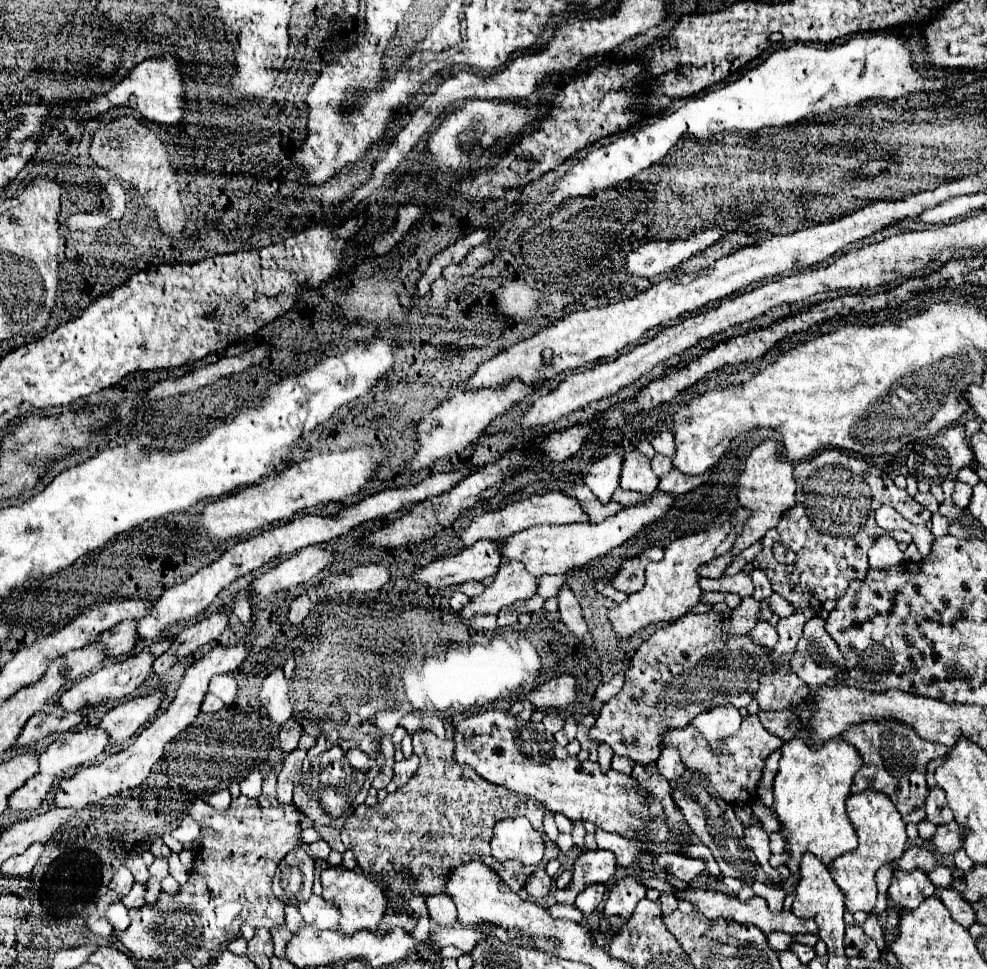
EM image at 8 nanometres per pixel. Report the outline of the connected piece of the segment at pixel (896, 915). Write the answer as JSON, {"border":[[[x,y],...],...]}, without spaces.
{"border":[[[896,870],[892,876],[892,884],[888,888],[888,898],[894,902],[894,906],[888,912],[888,930],[886,930],[886,950],[890,950],[892,938],[896,938],[896,922],[900,920],[902,910],[914,910],[920,906],[920,902],[928,896],[932,896],[936,886],[928,880],[926,872],[922,870]]]}

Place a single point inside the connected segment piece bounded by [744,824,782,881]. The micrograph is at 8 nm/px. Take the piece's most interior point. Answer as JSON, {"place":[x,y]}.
{"place":[757,840]}

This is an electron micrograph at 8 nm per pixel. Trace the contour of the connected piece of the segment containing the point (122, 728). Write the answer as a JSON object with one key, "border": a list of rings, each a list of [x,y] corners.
{"border":[[[160,688],[152,690],[146,696],[122,702],[110,712],[106,712],[106,716],[100,720],[98,726],[108,730],[112,742],[126,742],[144,722],[148,722],[160,710],[164,698],[166,694]]]}

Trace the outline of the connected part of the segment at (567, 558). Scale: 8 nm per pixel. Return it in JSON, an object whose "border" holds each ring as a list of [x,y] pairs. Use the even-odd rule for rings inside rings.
{"border":[[[656,490],[646,502],[628,506],[600,524],[584,522],[584,524],[566,524],[566,526],[532,526],[528,530],[522,530],[520,534],[512,534],[506,540],[502,540],[502,554],[506,560],[524,562],[532,576],[566,574],[568,570],[580,568],[586,562],[598,556],[604,556],[612,548],[634,538],[648,524],[660,520],[672,506],[674,506],[674,496],[668,492]]]}

